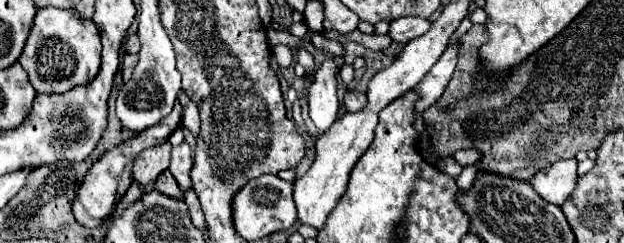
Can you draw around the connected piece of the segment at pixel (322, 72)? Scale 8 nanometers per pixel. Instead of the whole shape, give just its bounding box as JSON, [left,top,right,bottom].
[308,59,338,131]

